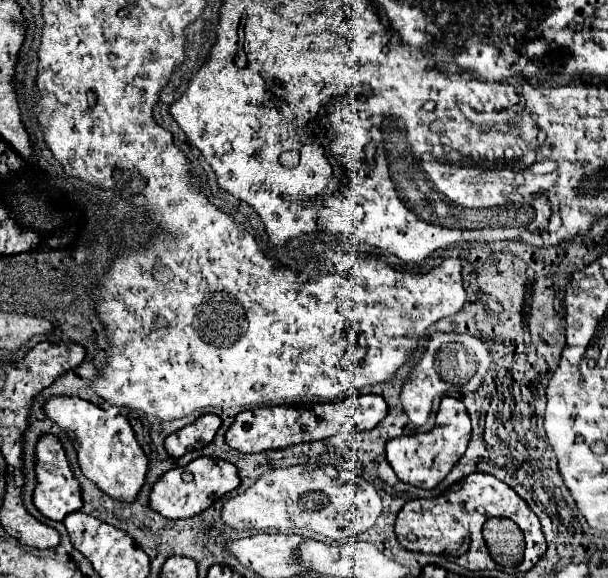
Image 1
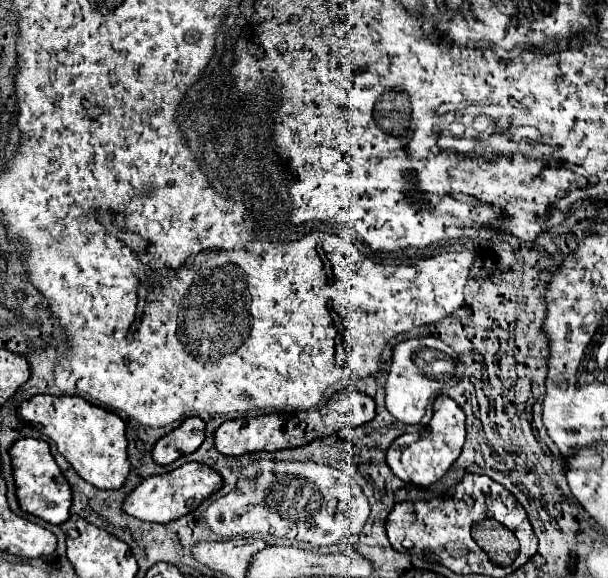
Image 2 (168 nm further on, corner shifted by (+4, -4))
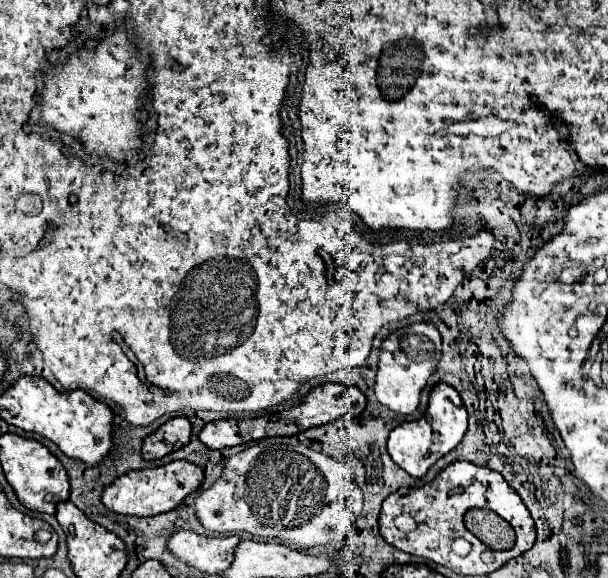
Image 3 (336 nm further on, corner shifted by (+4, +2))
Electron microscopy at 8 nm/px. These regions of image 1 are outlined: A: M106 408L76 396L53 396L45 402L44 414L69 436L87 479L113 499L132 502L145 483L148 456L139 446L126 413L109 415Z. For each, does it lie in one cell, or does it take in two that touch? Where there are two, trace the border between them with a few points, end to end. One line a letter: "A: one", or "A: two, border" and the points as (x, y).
A: one

